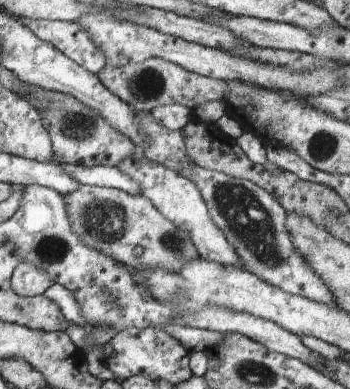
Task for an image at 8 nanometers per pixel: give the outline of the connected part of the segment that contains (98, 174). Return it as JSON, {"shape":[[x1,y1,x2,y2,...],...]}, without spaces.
{"shape":[[57,163,56,165,60,165,65,172,68,172,68,175,72,176,72,179,76,179,76,183,79,184,88,184,91,186,102,186,109,188,118,188,124,191,131,193,132,195,140,195,140,185,130,177,130,175,126,175,126,173,122,173,118,166,106,166,105,164,97,164,96,166,86,166,85,164,69,164,65,165,62,163]]}

